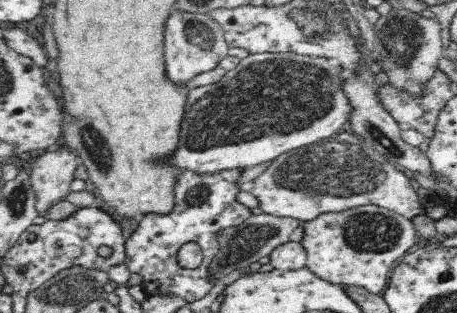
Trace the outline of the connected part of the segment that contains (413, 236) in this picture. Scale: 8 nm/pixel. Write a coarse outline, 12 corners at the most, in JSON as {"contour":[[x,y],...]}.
{"contour":[[376,205],[304,222],[306,267],[335,285],[387,289],[419,243]]}

